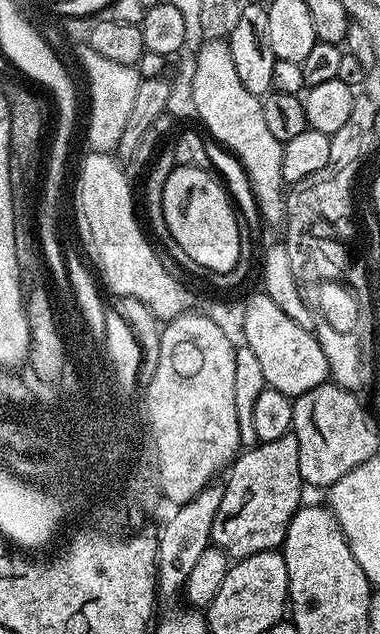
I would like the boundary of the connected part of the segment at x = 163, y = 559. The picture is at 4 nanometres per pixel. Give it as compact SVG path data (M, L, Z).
M212 482L205 485L201 494L197 494L189 502L178 505L176 513L166 517L159 529L159 577L158 595L179 596L183 584L189 580L194 564L200 560L206 548L212 547L211 531L213 518L217 518L217 506L221 506L223 484Z

